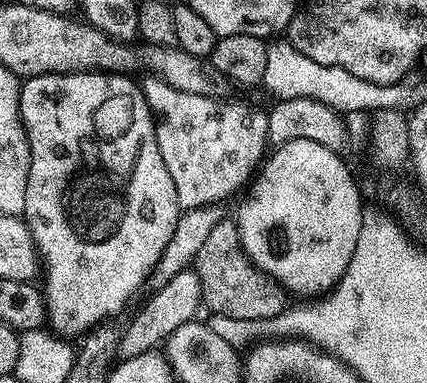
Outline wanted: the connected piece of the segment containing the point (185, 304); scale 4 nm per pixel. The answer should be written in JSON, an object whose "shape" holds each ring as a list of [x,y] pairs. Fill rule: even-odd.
{"shape":[[[193,268],[180,271],[180,275],[172,275],[172,279],[164,283],[164,287],[154,289],[151,294],[151,297],[135,311],[134,318],[126,326],[121,326],[116,346],[118,361],[127,361],[136,355],[155,352],[169,339],[172,331],[176,331],[176,327],[195,320],[199,316],[198,309],[203,308],[202,288]]]}

